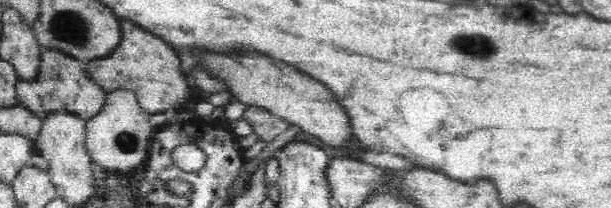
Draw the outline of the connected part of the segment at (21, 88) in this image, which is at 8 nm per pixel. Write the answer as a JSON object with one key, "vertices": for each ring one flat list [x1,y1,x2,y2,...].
{"vertices":[[43,50,40,74,36,81,32,85,19,82,17,95,21,107,42,121,52,114,69,114,88,122,98,114,106,102,107,94,89,77,85,63,55,50]]}

